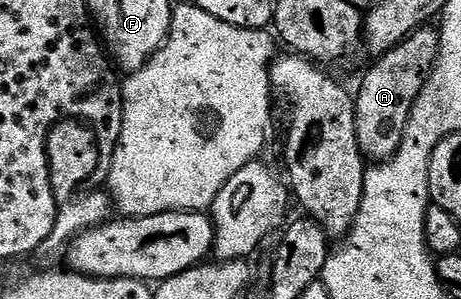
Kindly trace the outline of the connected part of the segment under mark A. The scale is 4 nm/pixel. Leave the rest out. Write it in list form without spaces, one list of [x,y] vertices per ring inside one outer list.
[[[435,27],[415,29],[404,41],[393,46],[388,53],[383,54],[374,62],[375,66],[363,77],[359,85],[359,93],[355,98],[355,122],[357,123],[357,139],[359,149],[367,159],[386,159],[401,147],[401,139],[405,135],[405,127],[409,123],[409,115],[413,111],[413,103],[417,95],[423,90],[435,60],[439,54],[439,30]]]

